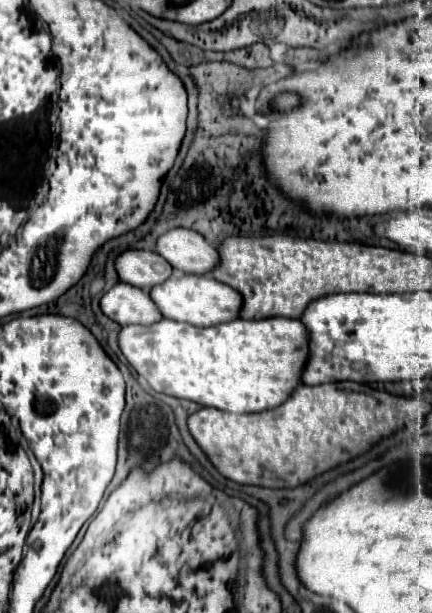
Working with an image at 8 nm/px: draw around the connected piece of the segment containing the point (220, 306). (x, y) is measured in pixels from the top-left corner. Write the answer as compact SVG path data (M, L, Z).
M175 272L167 282L153 286L151 298L165 318L187 322L201 328L217 326L239 318L239 306L243 306L243 298L239 298L239 294L235 294L235 290L231 290L229 286L223 286L223 282L217 282L215 278L209 276L195 276L181 272Z

